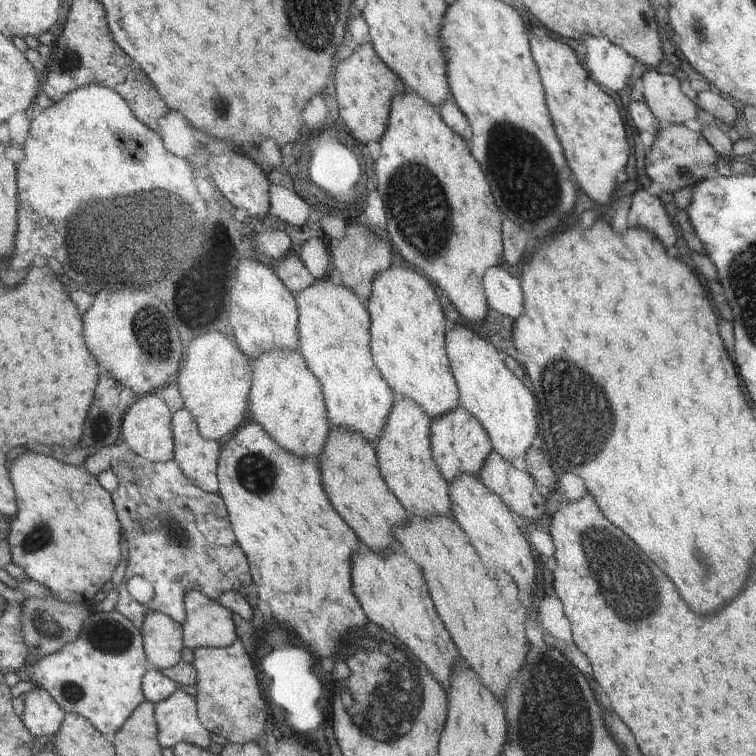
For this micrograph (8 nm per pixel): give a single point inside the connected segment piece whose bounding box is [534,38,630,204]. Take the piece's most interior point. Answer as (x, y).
(585, 118)

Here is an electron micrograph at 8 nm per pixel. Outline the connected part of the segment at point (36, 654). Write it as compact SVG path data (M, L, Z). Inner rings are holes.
M50 595L44 598L34 596L23 599L24 625L22 625L26 644L29 646L30 660L36 660L60 652L66 645L78 640L89 610L78 603L64 601L58 596Z

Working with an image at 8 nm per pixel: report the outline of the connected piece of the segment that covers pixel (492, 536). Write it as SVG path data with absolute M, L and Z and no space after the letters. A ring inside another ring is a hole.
M469 474L460 476L450 484L449 495L454 508L454 518L462 526L462 530L470 534L470 542L478 546L478 554L482 554L482 562L486 562L486 566L490 566L492 572L500 568L506 570L514 578L514 582L522 586L522 590L532 590L534 572L536 572L532 548L526 542L522 530L514 524L514 516L508 510L506 503L502 502L502 499L480 478Z

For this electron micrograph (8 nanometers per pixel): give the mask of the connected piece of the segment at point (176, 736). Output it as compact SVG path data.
M178 689L172 698L157 704L157 721L163 747L194 743L209 749L212 744L212 731L201 721L197 698L184 690Z

